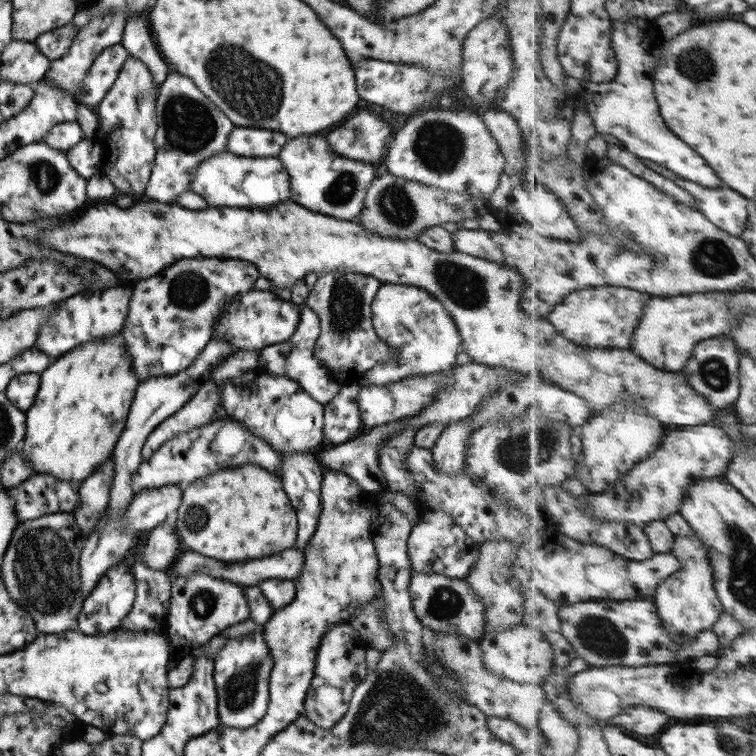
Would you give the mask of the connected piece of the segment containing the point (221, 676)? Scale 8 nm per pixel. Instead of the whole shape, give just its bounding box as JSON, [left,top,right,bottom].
[213,626,275,729]

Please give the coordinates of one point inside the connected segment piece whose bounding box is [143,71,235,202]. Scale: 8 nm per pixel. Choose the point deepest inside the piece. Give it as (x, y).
(190, 128)

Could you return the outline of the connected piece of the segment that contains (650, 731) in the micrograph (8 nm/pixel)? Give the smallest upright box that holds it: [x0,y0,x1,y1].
[609,704,670,736]

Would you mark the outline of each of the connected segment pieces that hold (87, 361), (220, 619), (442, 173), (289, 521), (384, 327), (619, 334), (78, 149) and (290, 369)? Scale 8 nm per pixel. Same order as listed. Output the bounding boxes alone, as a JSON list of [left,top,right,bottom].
[[19,332,142,488],[166,573,250,659],[380,110,505,199],[176,463,297,560],[363,283,464,385],[551,286,652,349],[66,139,103,179],[258,306,342,405]]

